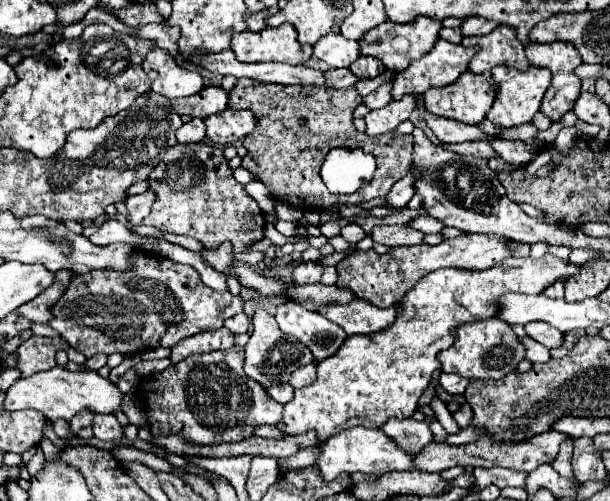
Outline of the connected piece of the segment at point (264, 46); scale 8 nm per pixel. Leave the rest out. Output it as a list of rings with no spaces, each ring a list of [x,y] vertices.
[[[290,23],[266,27],[260,33],[242,31],[232,35],[232,51],[242,63],[280,61],[288,65],[302,65],[312,55],[312,45],[298,43],[298,33]]]

